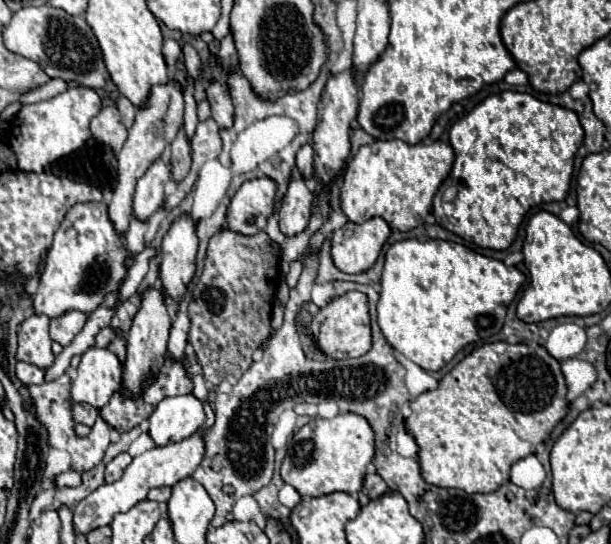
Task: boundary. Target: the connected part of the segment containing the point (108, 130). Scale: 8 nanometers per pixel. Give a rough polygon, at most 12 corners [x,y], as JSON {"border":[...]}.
{"border":[[115,105],[91,121],[97,141],[117,153],[127,139]]}

